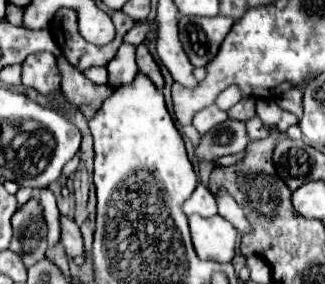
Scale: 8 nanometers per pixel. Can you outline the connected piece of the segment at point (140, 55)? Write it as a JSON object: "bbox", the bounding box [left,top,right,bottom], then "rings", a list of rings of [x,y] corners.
{"bbox":[137,45,163,89],"rings":[[[139,45],[139,47],[137,47],[137,67],[139,67],[139,71],[141,71],[143,75],[147,75],[147,77],[153,81],[153,85],[155,85],[157,89],[163,89],[161,71],[159,71],[155,59],[151,57],[151,53],[147,51],[145,45]]]}

